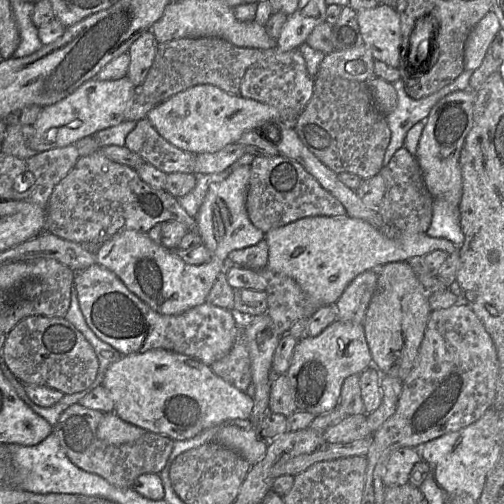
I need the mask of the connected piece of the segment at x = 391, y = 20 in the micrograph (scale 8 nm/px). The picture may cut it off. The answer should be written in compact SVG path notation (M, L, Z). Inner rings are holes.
M379 3L375 8L357 11L357 21L363 44L375 60L394 68L401 62L405 66L400 18L394 7Z

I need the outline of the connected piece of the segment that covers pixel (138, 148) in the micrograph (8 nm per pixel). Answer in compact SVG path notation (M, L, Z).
M147 118L137 121L135 128L127 135L124 146L166 174L177 172L194 174L196 154L183 151L169 143L158 134Z

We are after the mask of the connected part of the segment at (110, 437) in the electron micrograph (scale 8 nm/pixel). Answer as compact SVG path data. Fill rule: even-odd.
M114 412L106 413L97 427L98 438L112 445L132 443L145 432L147 431L122 420Z

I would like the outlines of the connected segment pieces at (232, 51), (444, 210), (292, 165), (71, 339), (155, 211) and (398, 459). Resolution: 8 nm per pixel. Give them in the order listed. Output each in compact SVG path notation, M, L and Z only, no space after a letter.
M218 37L181 38L158 43L152 66L138 92L158 104L200 84L211 84L229 94L240 95L240 86L247 69L262 54L260 49L238 47Z
M435 198L431 224L426 234L433 238L444 238L460 248L465 236L461 229L459 207L446 200Z
M276 155L255 157L251 164L246 209L251 223L262 232L311 216L345 216L345 207L297 161Z
M30 316L9 332L2 349L3 363L22 384L49 387L63 394L87 389L95 380L98 358L83 334L65 318Z
M101 149L78 158L67 176L53 189L46 214L45 231L85 246L99 246L126 230L147 233L155 225L167 221L180 222L189 231L196 231L195 218L180 206L176 197L149 186L136 170L109 160Z
M403 447L394 450L385 465L382 480L384 486L395 487L408 483L413 467L421 460L417 448Z

